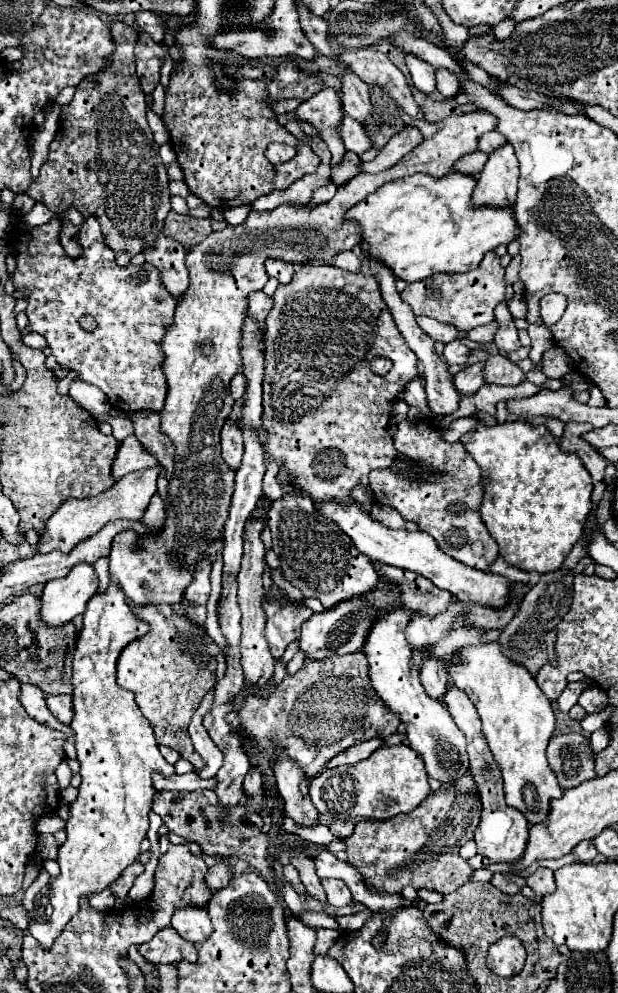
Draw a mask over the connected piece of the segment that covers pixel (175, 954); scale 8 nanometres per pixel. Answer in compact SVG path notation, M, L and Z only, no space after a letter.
M172 926L162 928L150 942L140 944L138 952L150 960L152 964L170 964L180 962L182 958L194 962L196 960L196 946L188 940L184 940Z

